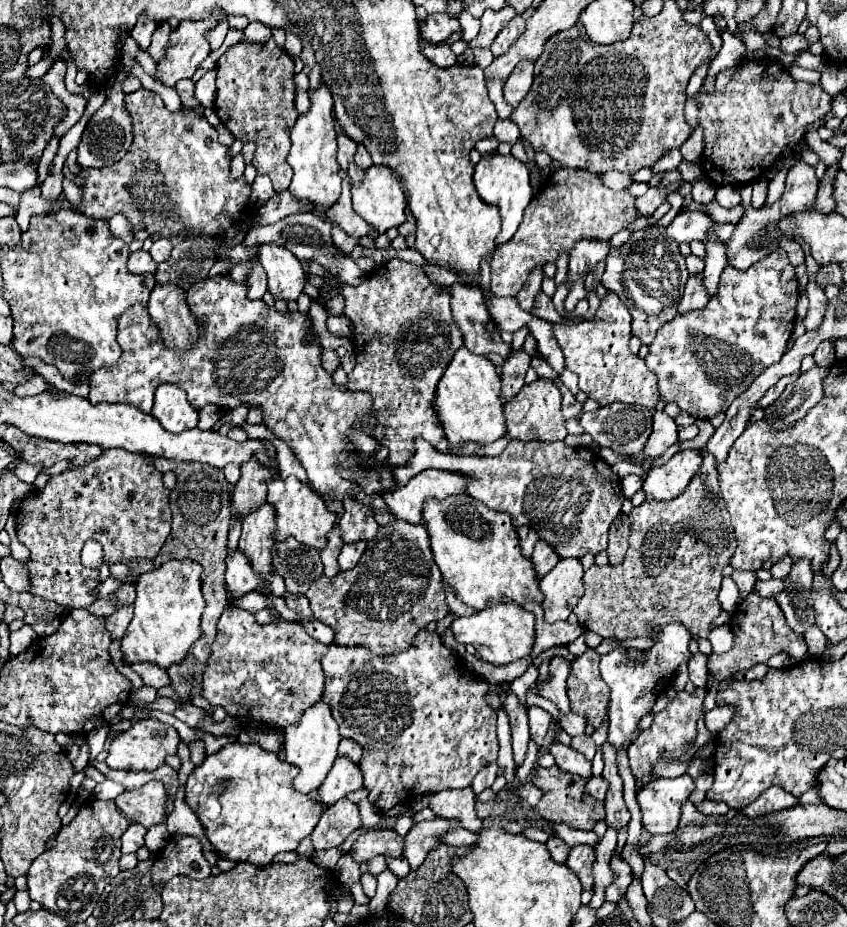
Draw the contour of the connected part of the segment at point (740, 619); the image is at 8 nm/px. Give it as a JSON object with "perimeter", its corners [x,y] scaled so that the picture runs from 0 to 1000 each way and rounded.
{"perimeter":[[[885,640],[867,659],[867,666],[862,670],[862,679],[867,683],[867,698],[860,704],[841,707],[836,709],[836,724],[848,732],[862,732],[864,726],[881,724],[895,715],[904,715],[916,704],[930,704],[935,711],[947,713],[952,711],[954,698],[947,685],[940,685],[928,668],[923,657],[916,653],[916,646],[911,644],[897,644],[895,640]]]}

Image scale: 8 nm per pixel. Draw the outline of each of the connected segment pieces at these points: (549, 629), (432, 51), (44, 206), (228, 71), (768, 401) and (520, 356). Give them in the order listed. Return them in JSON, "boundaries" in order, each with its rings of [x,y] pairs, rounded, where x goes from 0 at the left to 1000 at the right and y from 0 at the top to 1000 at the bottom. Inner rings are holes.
{"boundaries":[[[[625,649],[616,653],[621,659],[633,663],[633,696],[630,702],[626,704],[628,709],[638,707],[640,702],[656,698],[656,696],[671,696],[678,689],[682,689],[689,683],[689,676],[685,674],[673,674],[671,670],[656,670],[654,674],[647,674],[640,666],[640,655],[638,650]]],[[[496,44],[498,49],[498,57],[503,59],[503,64],[508,64],[515,72],[534,72],[538,70],[538,59],[534,57],[531,49],[519,49],[519,51],[510,51],[505,44]]],[[[38,202],[38,206],[28,206],[24,210],[24,223],[21,223],[21,230],[19,230],[19,241],[24,243],[24,249],[33,247],[38,232],[54,230],[59,225],[61,225],[61,219],[50,215],[47,202]]],[[[323,42],[312,46],[283,44],[272,51],[255,70],[255,122],[276,150],[286,154],[302,154],[305,165],[300,165],[298,178],[305,187],[321,193],[323,206],[333,208],[342,197],[342,180],[338,176],[342,137],[352,126],[347,115],[347,66],[326,51]]],[[[942,400],[942,402],[935,402],[935,405],[930,405],[930,407],[926,407],[926,409],[921,409],[914,417],[909,417],[907,422],[904,422],[904,426],[900,428],[900,433],[895,435],[895,439],[907,439],[907,437],[911,437],[921,426],[923,426],[923,422],[928,420],[928,415],[933,415],[933,413],[937,413],[942,407],[945,407],[945,402],[947,400]]],[[[607,379],[595,396],[593,396],[593,430],[604,430],[604,426],[609,426],[609,422],[614,422],[614,417],[619,417],[619,407],[621,407],[621,400],[626,396],[626,383],[621,379]]]]}

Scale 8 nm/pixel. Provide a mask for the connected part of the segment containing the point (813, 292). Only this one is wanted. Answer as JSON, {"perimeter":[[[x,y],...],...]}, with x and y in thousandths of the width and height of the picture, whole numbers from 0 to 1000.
{"perimeter":[[[956,299],[954,310],[952,310],[952,318],[956,323],[956,331],[954,331],[954,338],[949,342],[949,353],[952,353],[952,357],[959,357],[959,355],[966,355],[966,351],[970,348],[978,323],[973,318],[973,312],[966,310],[963,299]]]}

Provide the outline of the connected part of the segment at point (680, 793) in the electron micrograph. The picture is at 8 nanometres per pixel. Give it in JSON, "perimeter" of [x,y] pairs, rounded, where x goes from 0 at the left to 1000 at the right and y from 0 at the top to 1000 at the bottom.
{"perimeter":[[[815,836],[798,840],[772,840],[753,853],[753,868],[758,873],[758,890],[770,901],[786,901],[800,894],[803,871],[812,864],[819,851]]]}

